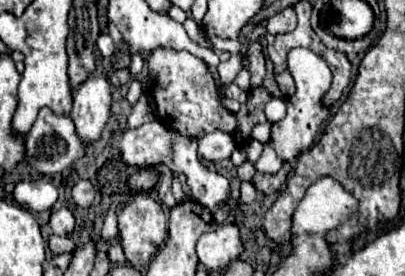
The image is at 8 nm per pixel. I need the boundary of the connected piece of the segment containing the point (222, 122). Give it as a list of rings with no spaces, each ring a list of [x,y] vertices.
[[[154,50],[148,58],[148,72],[152,80],[152,96],[156,102],[158,120],[180,132],[182,136],[202,138],[204,134],[220,130],[233,134],[237,128],[236,115],[226,109],[220,100],[216,82],[204,62],[192,56],[190,52],[176,50]]]

